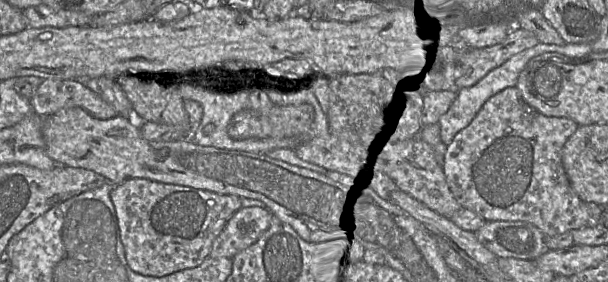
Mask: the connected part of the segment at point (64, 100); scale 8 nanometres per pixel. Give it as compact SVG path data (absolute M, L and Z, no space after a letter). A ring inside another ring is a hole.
M43 79L30 103L33 113L41 117L73 107L82 108L101 120L118 115L112 106L78 80Z

